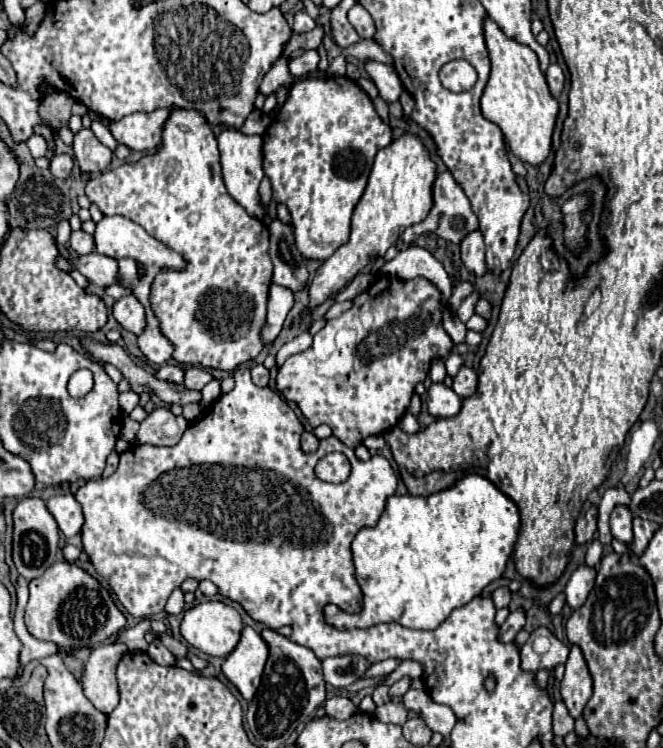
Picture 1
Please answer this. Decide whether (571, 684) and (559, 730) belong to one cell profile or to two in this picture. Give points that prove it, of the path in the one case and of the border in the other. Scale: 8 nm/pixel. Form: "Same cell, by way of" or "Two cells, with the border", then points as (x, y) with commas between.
Two cells, with the border (563, 701), (566, 705), (566, 708), (568, 708), (568, 710), (570, 711), (570, 714), (577, 721)

